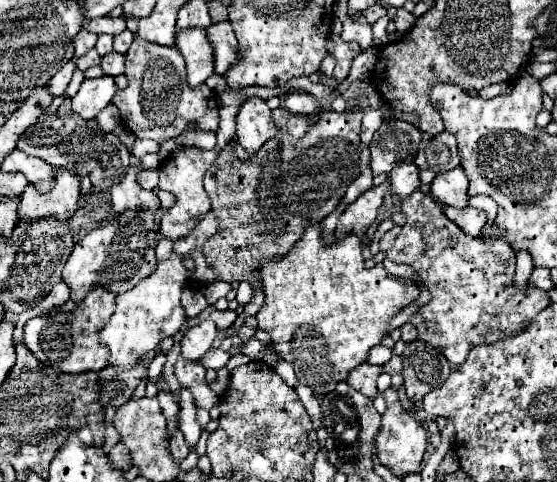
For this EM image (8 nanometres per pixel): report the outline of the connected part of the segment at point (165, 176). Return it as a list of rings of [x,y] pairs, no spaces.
[[[186,146],[186,148],[178,148],[172,152],[172,156],[160,166],[160,190],[172,192],[176,196],[176,202],[162,214],[162,222],[160,222],[160,232],[170,238],[182,238],[186,236],[200,220],[202,216],[210,210],[210,198],[202,186],[202,178],[204,178],[204,170],[208,170],[208,166],[216,160],[218,150],[200,150],[196,146]]]

